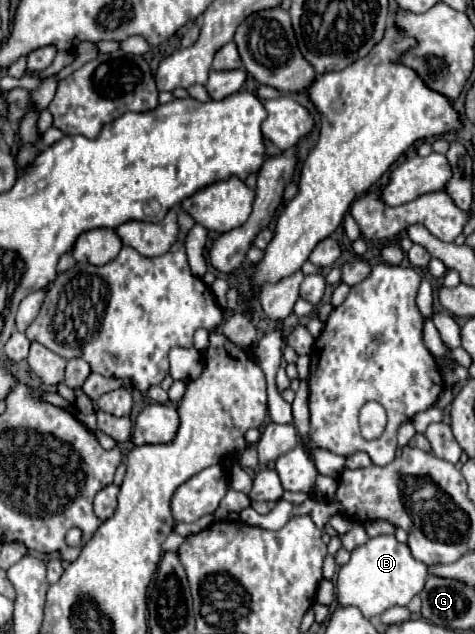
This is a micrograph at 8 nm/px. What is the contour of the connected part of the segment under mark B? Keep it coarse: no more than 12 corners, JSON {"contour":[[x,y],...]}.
{"contour":[[382,534],[336,578],[340,606],[366,618],[406,606],[428,566]]}

